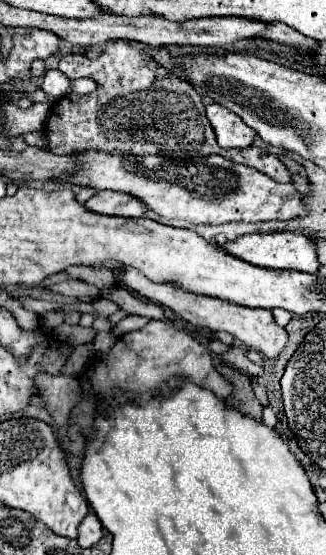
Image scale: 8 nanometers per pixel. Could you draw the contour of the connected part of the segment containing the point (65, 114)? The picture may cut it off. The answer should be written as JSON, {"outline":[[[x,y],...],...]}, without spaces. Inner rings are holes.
{"outline":[[[109,43],[107,51],[95,61],[81,55],[65,55],[59,61],[59,69],[69,79],[91,77],[99,87],[87,95],[69,93],[51,107],[45,133],[49,137],[49,149],[55,155],[69,155],[73,149],[105,149],[107,153],[121,151],[139,155],[161,153],[165,157],[221,155],[233,163],[257,169],[277,183],[293,183],[289,169],[265,149],[219,147],[207,121],[203,99],[195,87],[173,77],[149,55],[125,43]]]}

